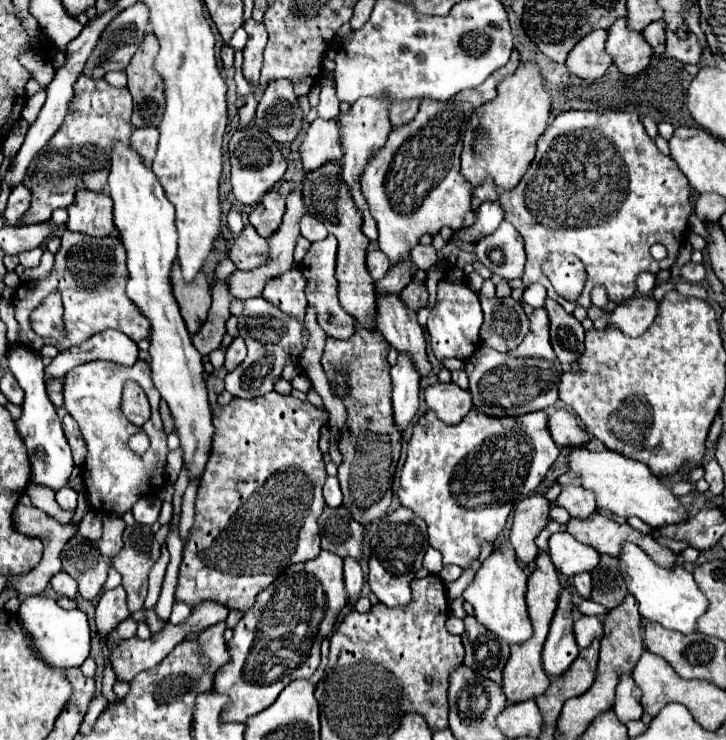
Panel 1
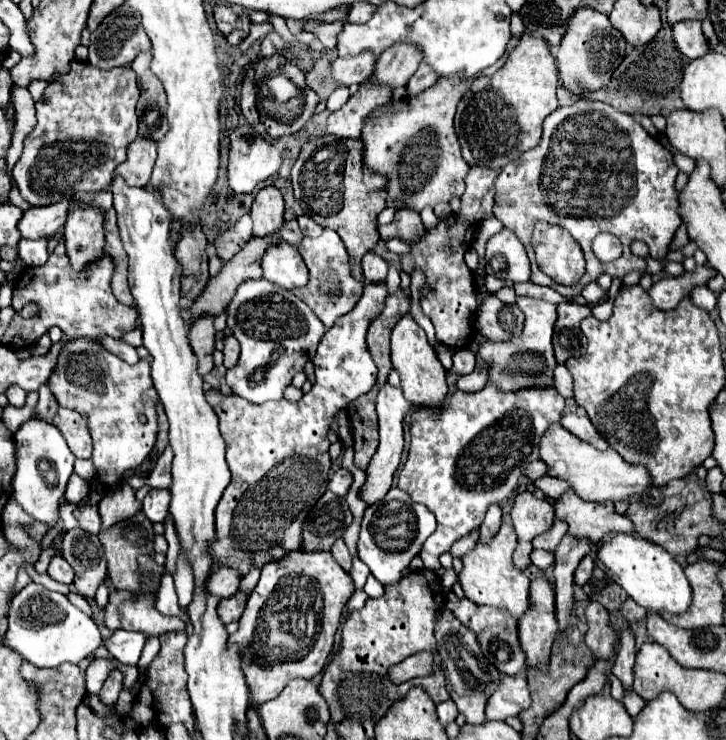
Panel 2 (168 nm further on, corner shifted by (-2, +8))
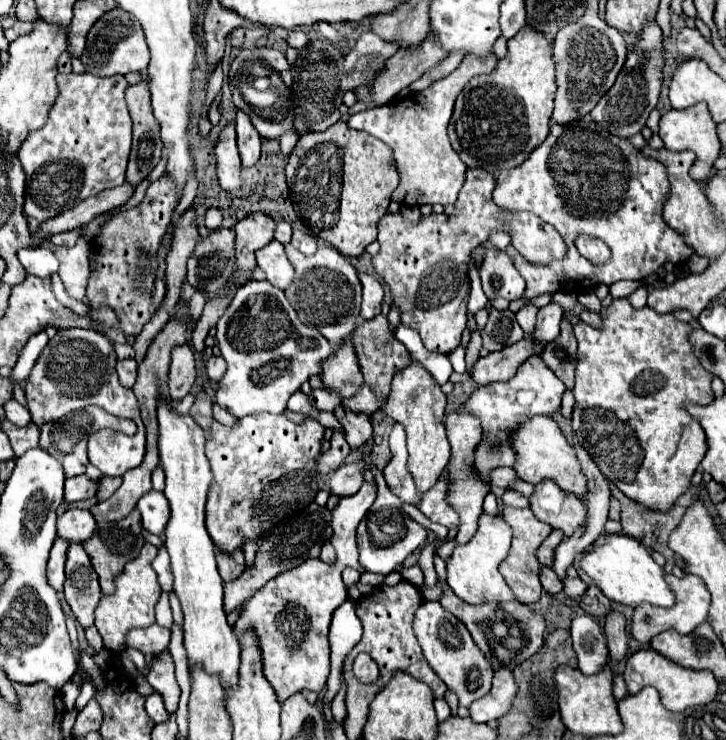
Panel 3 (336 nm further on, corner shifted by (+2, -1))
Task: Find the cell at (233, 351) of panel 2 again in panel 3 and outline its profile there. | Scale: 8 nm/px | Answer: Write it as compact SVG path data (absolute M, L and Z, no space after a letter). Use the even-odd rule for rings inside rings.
M212 356L206 360L206 374L212 382L220 382L226 372L226 362L222 356Z

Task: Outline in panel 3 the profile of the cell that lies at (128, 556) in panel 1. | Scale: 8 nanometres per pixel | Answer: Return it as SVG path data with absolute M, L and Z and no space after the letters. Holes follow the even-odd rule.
M138 510L130 512L126 518L118 520L118 522L100 522L96 532L92 534L92 538L84 540L82 546L86 550L86 554L90 556L90 562L92 562L92 568L96 570L98 574L98 580L100 580L100 588L102 588L102 594L114 594L114 578L116 574L122 572L124 564L138 556L140 548L144 546L144 538L140 534L140 514Z

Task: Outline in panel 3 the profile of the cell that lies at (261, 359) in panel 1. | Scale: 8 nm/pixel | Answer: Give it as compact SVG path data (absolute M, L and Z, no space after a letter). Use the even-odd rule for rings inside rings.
M252 280L244 284L230 302L230 308L226 308L226 312L220 316L216 330L216 340L228 366L224 378L218 382L216 402L236 418L244 418L256 412L282 414L286 410L288 398L296 390L300 390L300 386L312 376L318 376L322 372L322 362L326 362L334 354L334 346L318 330L302 324L284 292L272 286L268 280Z

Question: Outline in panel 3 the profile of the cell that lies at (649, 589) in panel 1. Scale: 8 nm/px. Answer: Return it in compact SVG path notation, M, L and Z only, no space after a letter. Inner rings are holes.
M602 534L580 558L580 562L576 560L576 566L578 564L582 572L592 580L592 584L596 584L612 602L628 606L638 606L640 602L662 608L674 606L674 592L666 586L662 568L650 558L650 552L636 538L630 538L626 534Z

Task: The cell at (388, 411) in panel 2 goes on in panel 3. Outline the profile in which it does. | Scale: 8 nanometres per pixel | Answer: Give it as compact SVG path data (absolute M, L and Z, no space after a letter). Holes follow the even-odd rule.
M364 482L356 494L340 498L338 506L331 511L330 525L334 533L330 542L338 545L339 550L334 564L324 564L322 560L306 560L300 566L278 574L278 578L270 580L250 598L250 602L246 602L246 608L234 626L236 636L248 628L258 634L264 658L264 674L276 690L280 702L300 690L322 692L326 688L326 678L330 674L328 628L334 610L348 600L342 582L342 570L352 566L352 563L361 567L356 548L356 529L372 506L374 494L376 484Z

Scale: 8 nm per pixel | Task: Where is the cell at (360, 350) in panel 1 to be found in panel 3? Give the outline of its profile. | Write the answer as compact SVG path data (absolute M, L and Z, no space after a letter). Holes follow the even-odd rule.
M376 316L372 318L370 322L362 322L354 332L352 332L352 344L354 344L354 352L356 352L356 358L358 358L358 366L360 366L360 372L364 376L364 382L360 386L360 390L346 402L342 402L344 408L352 410L352 412L366 412L366 414L372 414L376 412L382 402L386 400L386 396L390 394L390 384L392 384L392 378L396 372L404 370L408 364L410 364L410 354L406 350L404 344L400 344L392 332L390 332L390 326L388 326L388 320L386 316Z

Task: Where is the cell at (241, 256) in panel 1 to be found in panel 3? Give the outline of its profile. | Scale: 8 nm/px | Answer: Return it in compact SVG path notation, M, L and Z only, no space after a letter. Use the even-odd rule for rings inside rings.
M218 228L202 238L190 260L186 280L206 296L218 294L234 270L234 230Z

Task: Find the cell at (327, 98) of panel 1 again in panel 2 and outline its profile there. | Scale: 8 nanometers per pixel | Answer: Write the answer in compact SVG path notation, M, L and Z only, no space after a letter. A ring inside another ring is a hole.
M362 53L362 57L348 57L348 59L334 59L332 61L332 79L338 87L350 87L352 83L362 83L370 69L374 69L376 57Z

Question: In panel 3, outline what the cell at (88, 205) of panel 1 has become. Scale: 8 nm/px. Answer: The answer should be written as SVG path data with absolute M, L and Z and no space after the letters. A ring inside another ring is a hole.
M82 238L72 248L56 248L54 250L60 270L58 276L74 300L84 300L86 296L86 282L90 276L90 244Z

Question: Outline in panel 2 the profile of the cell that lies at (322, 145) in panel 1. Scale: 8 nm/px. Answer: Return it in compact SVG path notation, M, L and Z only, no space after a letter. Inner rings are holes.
M360 85L358 93L352 95L344 107L330 113L324 133L340 139L360 139L368 115L376 107L386 105L390 95L390 89L366 89L366 85Z

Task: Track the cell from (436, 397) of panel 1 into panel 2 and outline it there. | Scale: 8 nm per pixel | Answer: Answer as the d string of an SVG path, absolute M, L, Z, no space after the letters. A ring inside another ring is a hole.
M476 365L476 369L470 375L462 375L456 381L456 389L464 393L476 393L484 385L486 385L486 369L482 369L482 365Z

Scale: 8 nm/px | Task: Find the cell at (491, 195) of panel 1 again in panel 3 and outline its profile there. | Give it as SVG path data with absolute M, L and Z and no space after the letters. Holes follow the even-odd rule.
M470 168L456 200L456 210L450 216L432 212L418 222L410 222L402 214L384 214L378 220L380 252L372 256L372 266L388 284L392 304L400 308L402 324L416 330L430 352L450 354L460 346L466 328L466 302L470 296L468 262L472 250L484 244L492 232L508 232L518 252L532 262L546 264L566 254L560 234L536 214L514 214L496 206L492 200L494 186L492 174Z

